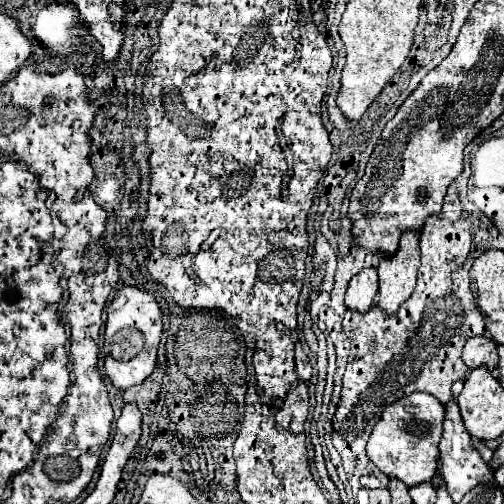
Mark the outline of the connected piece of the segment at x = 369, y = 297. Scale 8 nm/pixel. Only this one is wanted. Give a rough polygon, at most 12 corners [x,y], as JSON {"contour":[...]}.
{"contour":[[365,268],[349,282],[345,306],[365,314],[377,294],[377,272]]}

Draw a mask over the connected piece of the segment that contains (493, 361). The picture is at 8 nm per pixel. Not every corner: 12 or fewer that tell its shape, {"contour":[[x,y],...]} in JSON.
{"contour":[[487,336],[467,340],[463,362],[469,368],[497,368],[497,344]]}

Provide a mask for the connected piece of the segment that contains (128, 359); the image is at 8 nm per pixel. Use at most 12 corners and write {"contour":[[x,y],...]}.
{"contour":[[123,286],[107,306],[105,372],[115,388],[153,372],[161,308]]}

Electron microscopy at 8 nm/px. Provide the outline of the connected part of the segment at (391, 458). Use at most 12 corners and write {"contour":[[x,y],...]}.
{"contour":[[413,392],[387,406],[367,456],[407,486],[437,474],[445,406]]}

